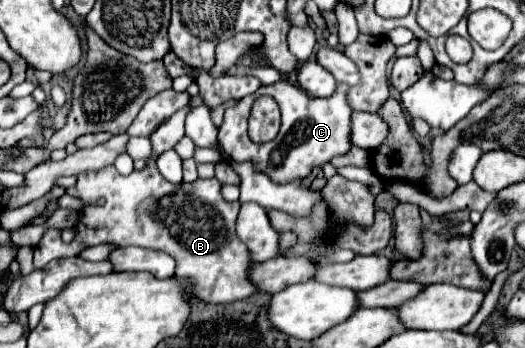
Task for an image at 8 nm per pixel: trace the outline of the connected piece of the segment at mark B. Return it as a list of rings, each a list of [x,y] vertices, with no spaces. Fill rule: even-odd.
[[[190,104],[180,108],[152,132],[152,156],[146,160],[144,170],[134,170],[132,174],[122,176],[114,166],[106,166],[98,172],[78,174],[76,186],[66,188],[70,196],[84,202],[80,220],[74,226],[76,236],[70,244],[64,244],[60,230],[48,230],[34,248],[36,270],[44,268],[50,260],[78,256],[84,248],[98,244],[142,246],[170,254],[176,260],[176,276],[190,282],[186,292],[202,302],[228,304],[244,300],[256,292],[248,280],[248,268],[252,264],[250,254],[234,230],[240,204],[222,198],[220,182],[216,178],[198,178],[192,184],[172,184],[160,176],[156,166],[158,156],[182,140],[184,118],[190,110]],[[100,198],[104,198],[104,204],[98,204]]]

